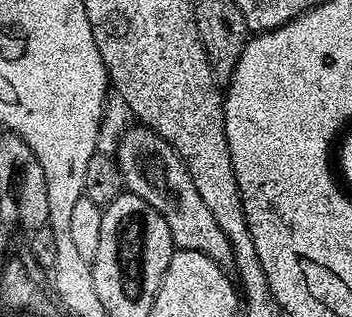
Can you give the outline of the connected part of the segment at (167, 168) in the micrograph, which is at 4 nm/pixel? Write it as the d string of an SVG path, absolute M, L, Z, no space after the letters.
M142 125L134 126L119 139L117 162L123 174L124 188L149 201L149 205L165 217L165 225L169 225L169 233L178 250L200 251L215 263L230 264L229 237L225 237L221 225L213 221L213 213L209 213L205 201L201 201L201 193L197 193L197 185L193 185L193 177L189 177L189 169L185 169L181 157L156 131Z

